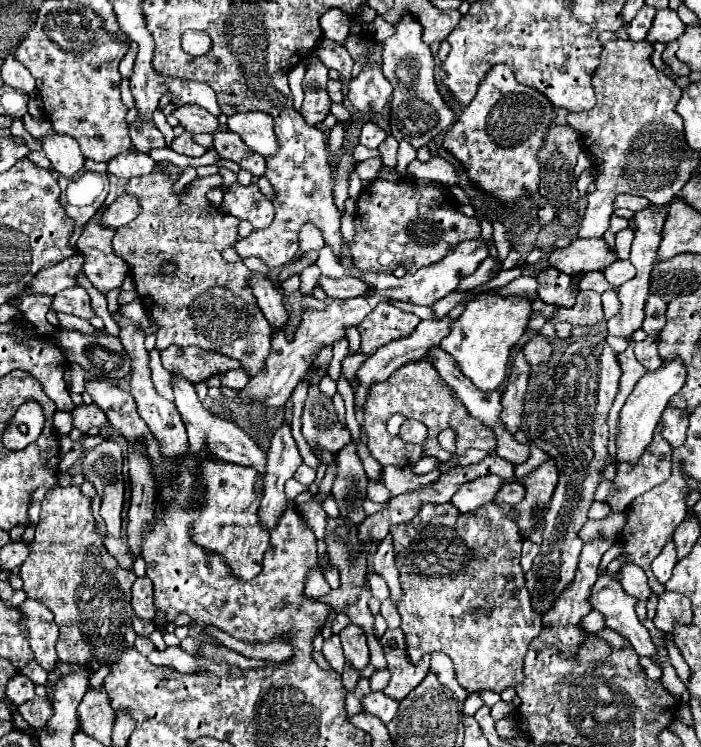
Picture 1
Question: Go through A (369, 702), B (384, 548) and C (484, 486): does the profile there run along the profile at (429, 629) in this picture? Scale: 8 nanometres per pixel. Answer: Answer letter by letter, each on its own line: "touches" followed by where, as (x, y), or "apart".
A: apart
B: touches (396, 567)
C: touches (469, 511)

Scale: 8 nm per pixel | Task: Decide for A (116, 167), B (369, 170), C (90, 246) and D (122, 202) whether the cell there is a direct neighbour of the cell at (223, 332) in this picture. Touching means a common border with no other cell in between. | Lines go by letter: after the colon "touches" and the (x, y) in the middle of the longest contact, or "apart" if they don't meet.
A: touches (140, 175)
B: apart
C: touches (117, 255)
D: touches (138, 212)

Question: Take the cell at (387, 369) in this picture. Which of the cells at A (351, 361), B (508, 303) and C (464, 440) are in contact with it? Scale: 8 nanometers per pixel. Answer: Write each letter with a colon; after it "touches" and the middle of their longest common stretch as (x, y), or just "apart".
A: touches (360, 366)
B: touches (446, 334)
C: touches (388, 377)

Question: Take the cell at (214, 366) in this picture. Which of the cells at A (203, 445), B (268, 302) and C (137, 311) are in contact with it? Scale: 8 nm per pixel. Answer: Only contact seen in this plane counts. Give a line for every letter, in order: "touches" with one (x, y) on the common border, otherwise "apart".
A: touches (184, 377)
B: apart
C: apart

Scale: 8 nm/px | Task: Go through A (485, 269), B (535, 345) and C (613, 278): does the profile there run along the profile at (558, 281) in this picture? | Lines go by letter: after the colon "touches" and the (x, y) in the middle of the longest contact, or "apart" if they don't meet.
A: apart
B: apart
C: apart

